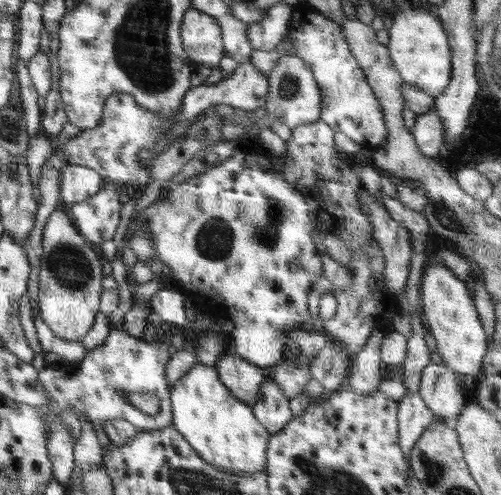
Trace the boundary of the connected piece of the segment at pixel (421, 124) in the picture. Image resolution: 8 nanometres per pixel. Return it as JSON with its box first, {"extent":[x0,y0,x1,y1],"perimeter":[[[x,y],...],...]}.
{"extent":[410,108,446,157],"perimeter":[[[435,108],[417,115],[415,126],[410,129],[410,133],[415,137],[419,151],[426,157],[438,157],[443,153],[446,129]]]}

